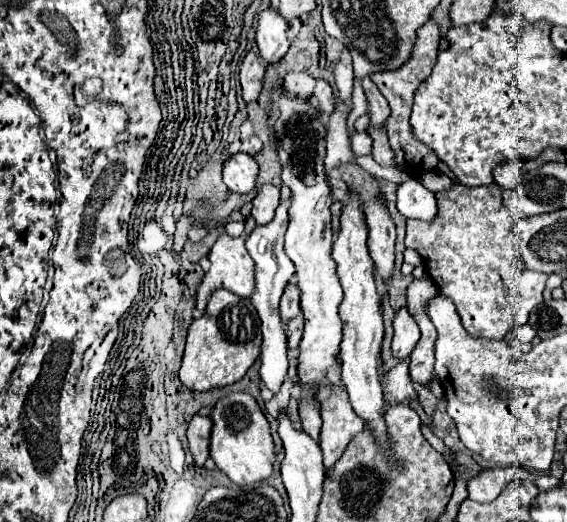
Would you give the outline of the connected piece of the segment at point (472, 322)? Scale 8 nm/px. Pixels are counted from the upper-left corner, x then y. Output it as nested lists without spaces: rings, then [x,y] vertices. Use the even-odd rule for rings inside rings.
[[[453,184],[451,188],[443,192],[435,192],[435,198],[437,198],[439,212],[431,222],[407,220],[405,246],[417,250],[419,256],[425,260],[427,274],[439,284],[437,294],[449,298],[455,304],[457,314],[463,322],[463,328],[469,330],[469,334],[477,338],[503,340],[507,332],[513,328],[513,320],[517,312],[517,294],[511,292],[511,288],[507,286],[507,280],[505,280],[507,274],[501,262],[507,262],[505,268],[511,268],[509,262],[513,262],[513,268],[517,268],[517,262],[523,262],[523,256],[507,240],[507,236],[513,230],[513,220],[511,220],[509,208],[503,204],[501,188],[497,184],[487,184],[487,186],[477,186],[477,188]]]

